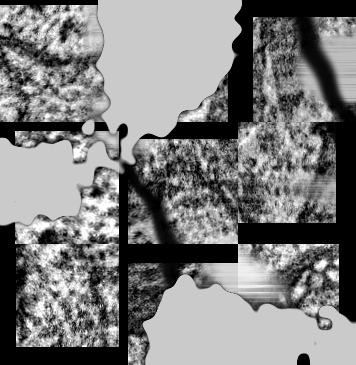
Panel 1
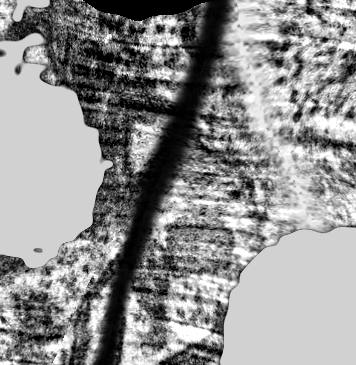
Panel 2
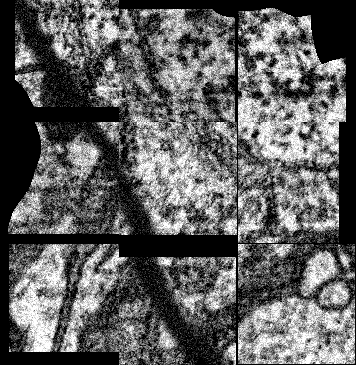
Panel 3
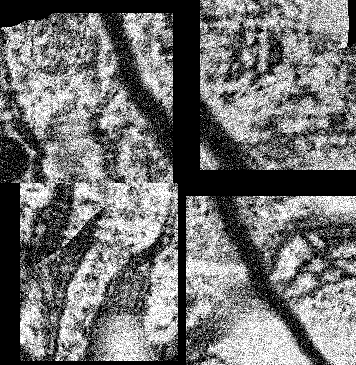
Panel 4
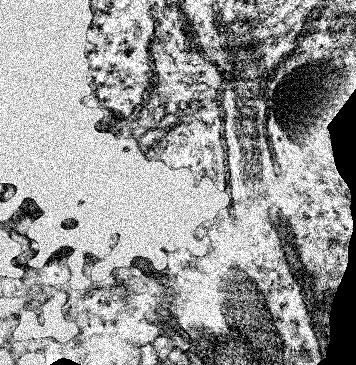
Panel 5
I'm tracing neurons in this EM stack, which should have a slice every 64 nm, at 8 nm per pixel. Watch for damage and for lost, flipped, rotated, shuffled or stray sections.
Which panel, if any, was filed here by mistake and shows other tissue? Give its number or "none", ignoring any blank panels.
none

